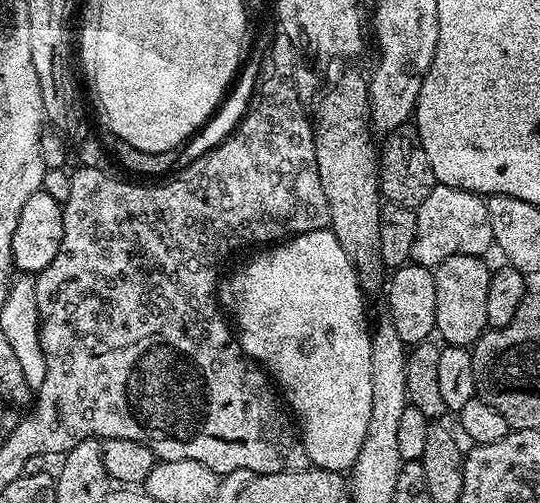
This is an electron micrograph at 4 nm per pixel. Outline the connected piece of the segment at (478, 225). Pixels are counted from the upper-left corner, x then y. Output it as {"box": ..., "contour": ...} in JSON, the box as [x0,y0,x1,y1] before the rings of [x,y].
{"box":[411,183,494,270],"contour":[[[437,183],[415,211],[415,244],[411,246],[411,260],[414,264],[432,270],[455,254],[484,257],[485,251],[494,247],[489,211],[485,200],[476,192]]]}

